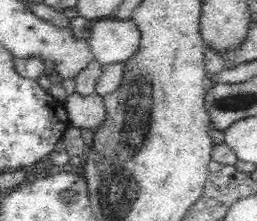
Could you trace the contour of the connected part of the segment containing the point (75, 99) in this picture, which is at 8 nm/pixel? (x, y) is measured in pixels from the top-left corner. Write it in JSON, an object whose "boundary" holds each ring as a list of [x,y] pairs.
{"boundary":[[[77,94],[67,96],[65,113],[71,126],[85,127],[93,131],[105,120],[104,99],[97,94],[90,97],[81,97]]]}

